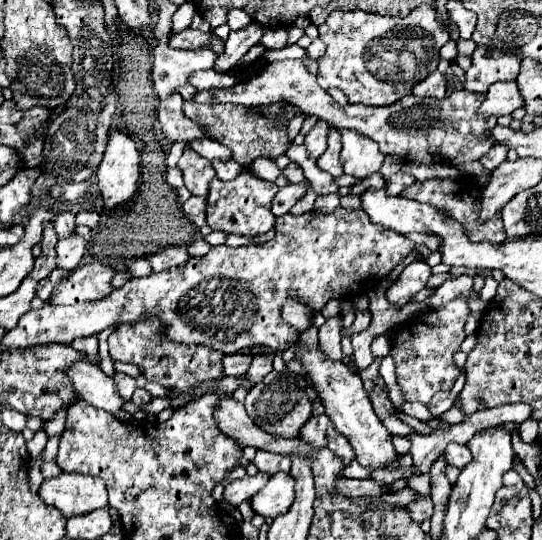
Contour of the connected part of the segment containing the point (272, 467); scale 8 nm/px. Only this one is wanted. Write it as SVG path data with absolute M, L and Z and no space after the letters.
M258 450L254 456L254 466L264 474L274 476L276 472L290 472L290 458L282 456L282 454Z

